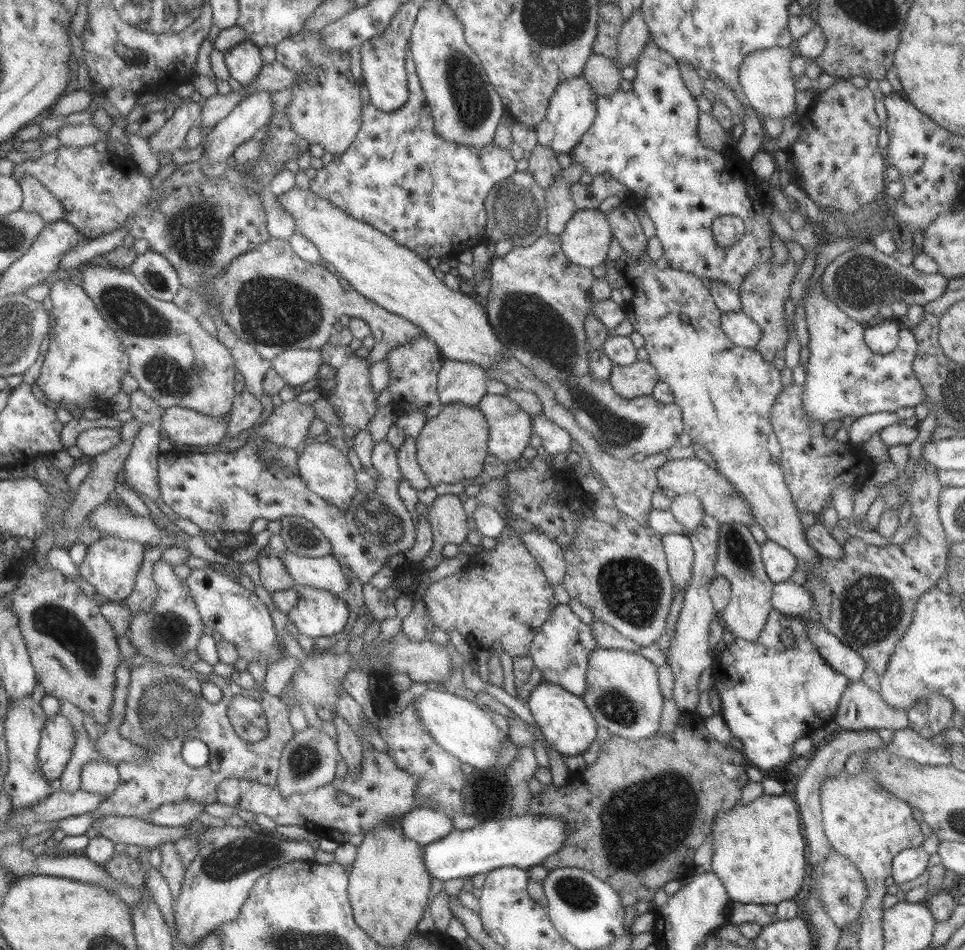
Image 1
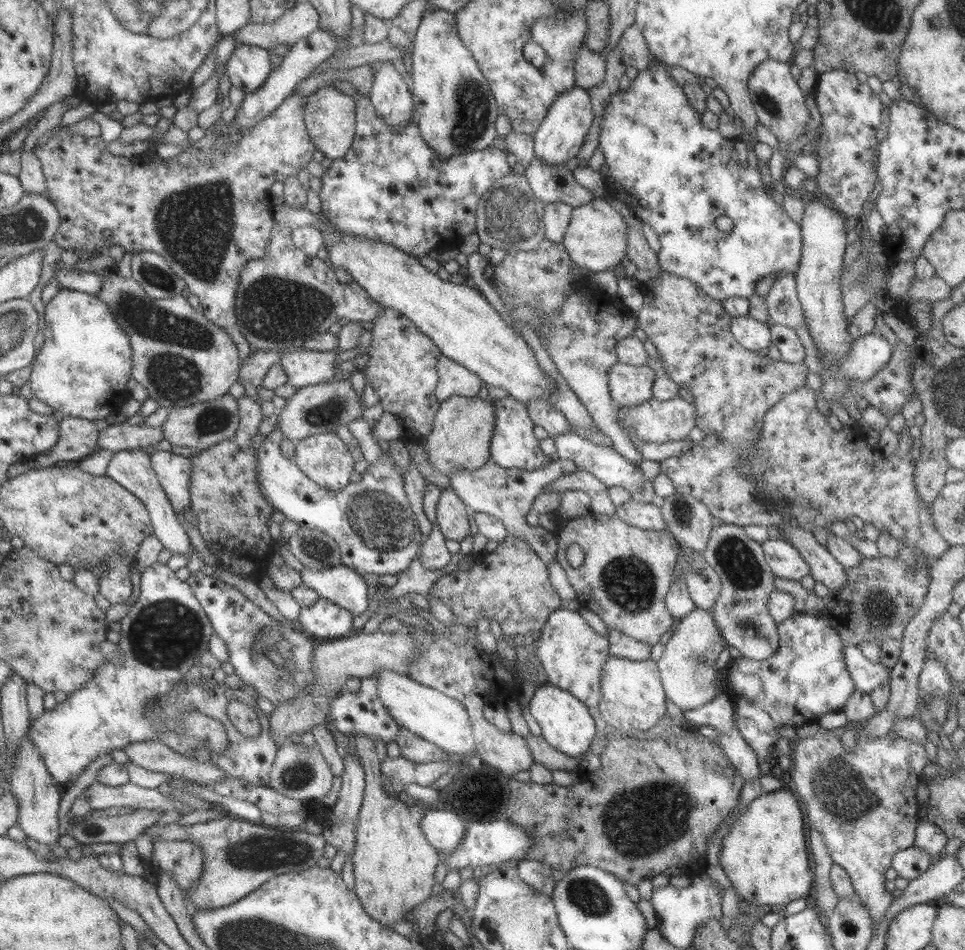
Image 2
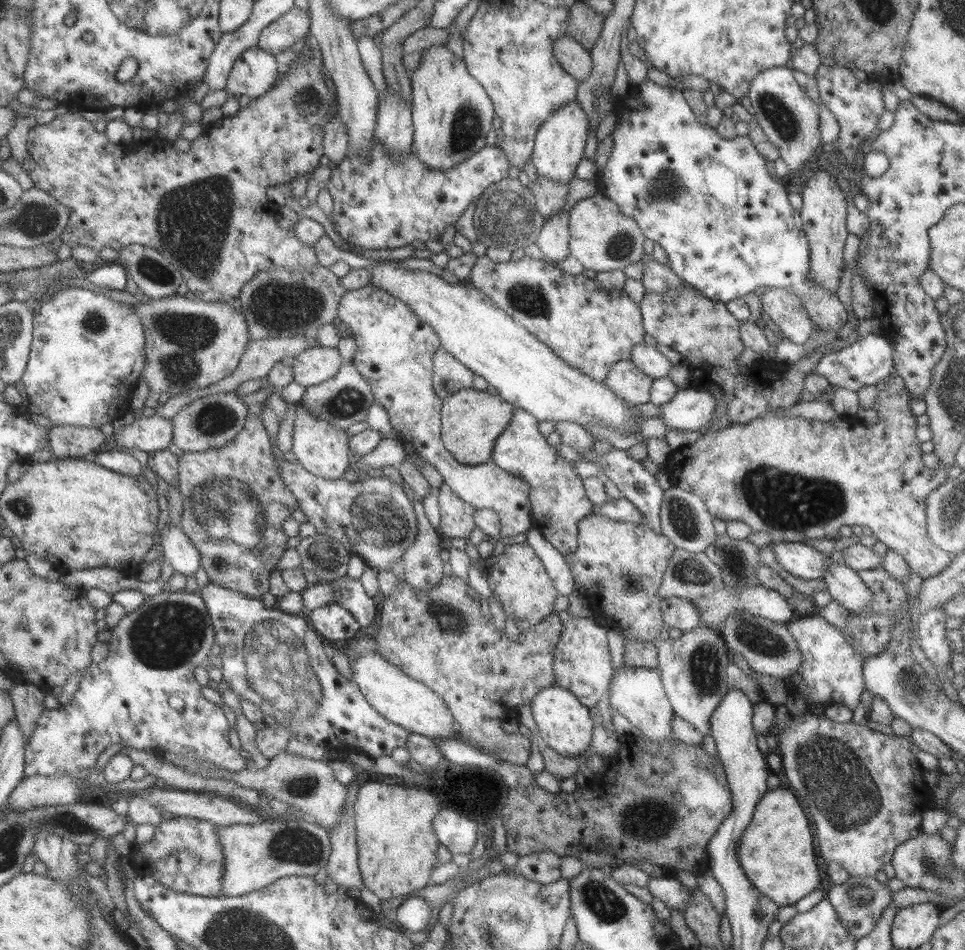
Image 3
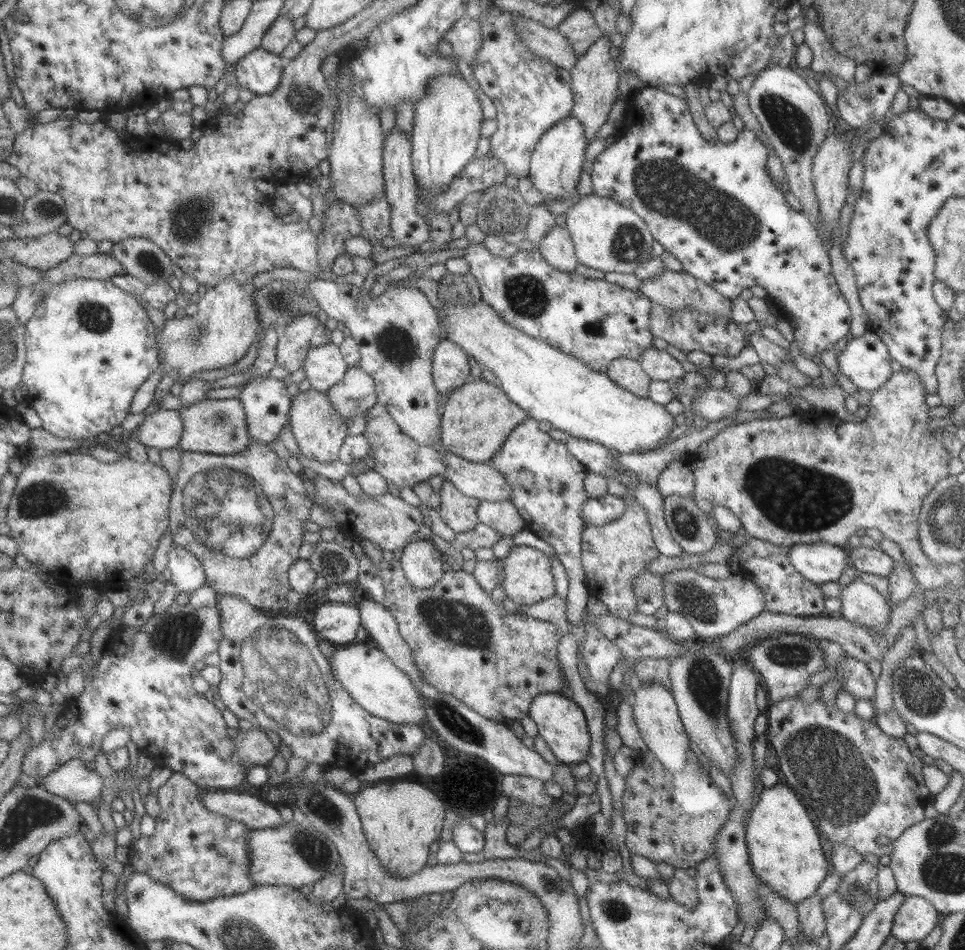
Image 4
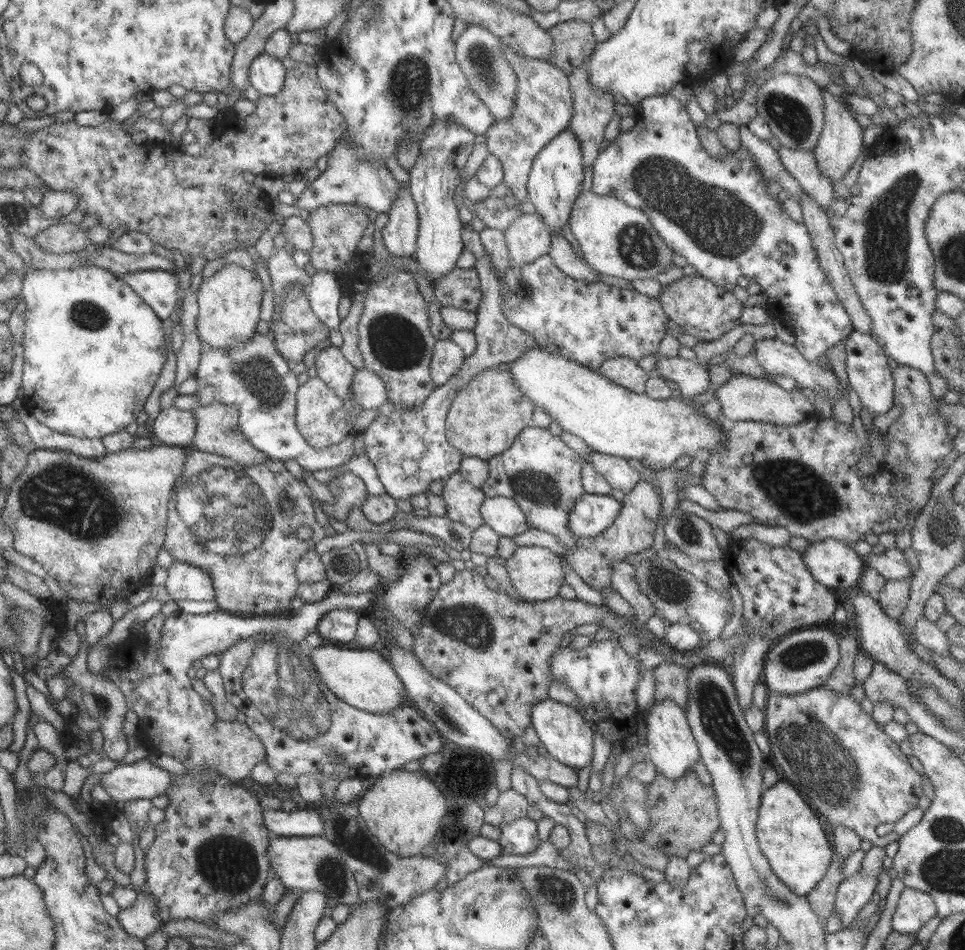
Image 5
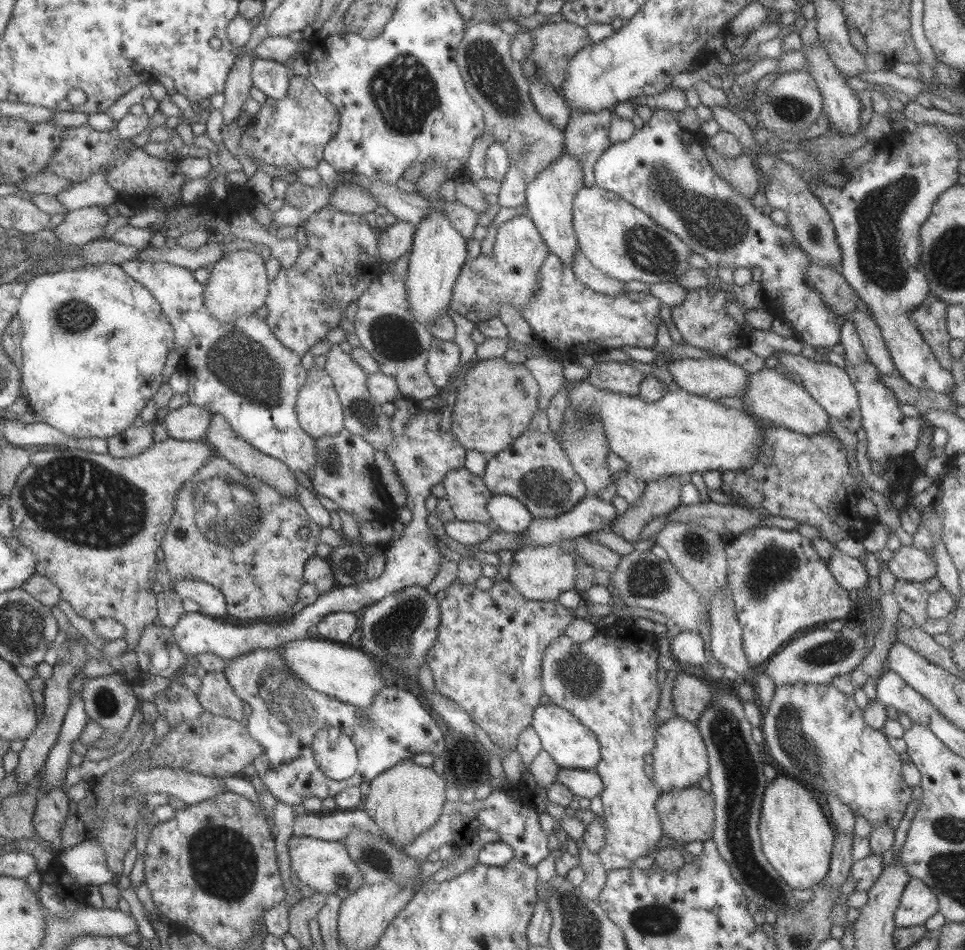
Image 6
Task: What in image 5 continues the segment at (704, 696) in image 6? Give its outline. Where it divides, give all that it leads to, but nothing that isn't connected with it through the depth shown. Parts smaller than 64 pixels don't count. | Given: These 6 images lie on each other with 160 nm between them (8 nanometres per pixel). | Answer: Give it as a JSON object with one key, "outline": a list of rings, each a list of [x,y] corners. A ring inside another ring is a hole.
{"outline":[[[663,663],[652,667],[653,698],[655,701],[673,701],[679,708],[687,710],[687,685],[686,676],[688,669],[685,666],[673,663]]]}

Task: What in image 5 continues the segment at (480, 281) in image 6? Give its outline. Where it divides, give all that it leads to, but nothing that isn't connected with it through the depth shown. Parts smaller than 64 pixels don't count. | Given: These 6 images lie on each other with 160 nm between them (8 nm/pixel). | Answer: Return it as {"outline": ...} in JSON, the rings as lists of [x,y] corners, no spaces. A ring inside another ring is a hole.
{"outline":[[[534,211],[531,213],[522,213],[516,218],[507,230],[503,231],[503,238],[507,243],[507,250],[510,256],[511,265],[524,265],[533,262],[535,258],[547,255],[550,247],[550,234],[545,228],[543,219],[539,218]],[[453,267],[433,284],[433,292],[440,306],[475,312],[481,298],[476,270]]]}

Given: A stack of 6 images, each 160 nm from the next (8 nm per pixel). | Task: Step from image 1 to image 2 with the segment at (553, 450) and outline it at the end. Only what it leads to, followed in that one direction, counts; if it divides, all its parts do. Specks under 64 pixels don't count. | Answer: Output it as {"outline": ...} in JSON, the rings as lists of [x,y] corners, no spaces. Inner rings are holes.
{"outline":[[[569,431],[565,432],[565,434],[559,434],[559,436],[551,436],[550,438],[553,439],[553,444],[555,445],[553,457],[571,460],[577,469],[589,472],[607,488],[613,485],[623,488],[629,494],[631,501],[647,504],[654,503],[655,494],[651,482],[643,476],[638,466],[629,463],[621,455],[617,455],[612,447],[591,445],[591,442]]]}

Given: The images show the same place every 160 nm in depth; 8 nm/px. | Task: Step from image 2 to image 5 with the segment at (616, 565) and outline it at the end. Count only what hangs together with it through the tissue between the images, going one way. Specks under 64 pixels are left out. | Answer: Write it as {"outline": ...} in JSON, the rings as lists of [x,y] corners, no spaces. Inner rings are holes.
{"outline":[[[641,480],[625,494],[625,498],[620,502],[620,513],[611,526],[596,537],[578,537],[575,550],[563,555],[563,560],[591,588],[597,591],[602,588],[612,590],[611,582],[609,582],[611,565],[615,562],[626,561],[629,554],[637,554],[652,546],[656,522],[660,513],[659,507],[661,507],[661,498],[656,494],[653,485]]]}

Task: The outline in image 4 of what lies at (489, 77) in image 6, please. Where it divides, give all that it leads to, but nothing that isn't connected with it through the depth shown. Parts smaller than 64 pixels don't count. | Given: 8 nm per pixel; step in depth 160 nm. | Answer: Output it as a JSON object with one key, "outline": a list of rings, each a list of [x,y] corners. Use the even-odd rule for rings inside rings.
{"outline":[[[463,14],[451,26],[451,29],[443,34],[442,39],[451,44],[453,54],[470,64],[480,49],[481,30],[478,22],[475,22],[473,18],[467,18],[467,14]]]}

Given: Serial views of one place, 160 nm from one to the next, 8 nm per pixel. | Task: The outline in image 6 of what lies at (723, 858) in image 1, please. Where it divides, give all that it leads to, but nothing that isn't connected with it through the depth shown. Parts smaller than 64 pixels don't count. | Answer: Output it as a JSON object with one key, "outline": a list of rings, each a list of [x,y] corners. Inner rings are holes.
{"outline":[[[777,775],[766,784],[762,794],[758,833],[767,862],[792,889],[813,888],[825,878],[836,832],[803,784],[787,775]]]}

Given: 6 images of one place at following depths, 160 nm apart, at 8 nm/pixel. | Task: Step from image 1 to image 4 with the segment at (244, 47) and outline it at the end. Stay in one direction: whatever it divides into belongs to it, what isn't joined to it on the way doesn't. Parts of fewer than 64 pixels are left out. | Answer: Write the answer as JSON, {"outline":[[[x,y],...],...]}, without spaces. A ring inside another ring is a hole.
{"outline":[[[259,46],[242,56],[231,70],[237,87],[246,88],[253,95],[265,95],[278,86],[283,65],[279,55]]]}

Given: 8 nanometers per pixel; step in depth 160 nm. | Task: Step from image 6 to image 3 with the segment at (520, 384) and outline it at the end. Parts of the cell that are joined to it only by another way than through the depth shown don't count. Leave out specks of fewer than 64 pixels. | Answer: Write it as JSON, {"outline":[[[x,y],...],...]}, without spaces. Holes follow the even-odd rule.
{"outline":[[[463,388],[442,398],[440,408],[440,438],[442,446],[459,464],[479,465],[490,461],[495,440],[507,428],[514,406],[498,395],[486,391]]]}

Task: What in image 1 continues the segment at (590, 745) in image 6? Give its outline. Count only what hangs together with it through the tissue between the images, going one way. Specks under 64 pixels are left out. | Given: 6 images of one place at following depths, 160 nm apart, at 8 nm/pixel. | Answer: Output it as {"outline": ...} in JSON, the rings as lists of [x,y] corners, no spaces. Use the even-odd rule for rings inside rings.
{"outline":[[[541,680],[527,697],[527,706],[533,721],[539,726],[540,732],[553,750],[565,757],[581,755],[595,740],[597,723],[591,717],[580,696],[567,692],[561,686]]]}

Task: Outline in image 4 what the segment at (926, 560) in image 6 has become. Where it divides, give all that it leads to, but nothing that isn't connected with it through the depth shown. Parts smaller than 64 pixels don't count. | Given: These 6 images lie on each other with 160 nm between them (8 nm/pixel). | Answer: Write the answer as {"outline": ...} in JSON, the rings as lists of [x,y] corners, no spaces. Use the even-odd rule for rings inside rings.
{"outline":[[[875,546],[847,547],[848,558],[851,559],[851,567],[857,574],[875,574],[887,577],[895,562],[887,554]]]}

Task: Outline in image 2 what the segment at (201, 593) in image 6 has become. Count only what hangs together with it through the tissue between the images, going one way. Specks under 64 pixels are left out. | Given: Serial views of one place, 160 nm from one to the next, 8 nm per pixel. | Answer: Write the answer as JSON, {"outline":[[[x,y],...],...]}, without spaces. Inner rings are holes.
{"outline":[[[119,450],[111,457],[107,466],[103,469],[103,473],[115,481],[116,484],[122,486],[127,493],[130,493],[133,497],[139,499],[143,503],[143,507],[149,514],[149,519],[152,534],[154,534],[157,540],[162,544],[162,548],[170,550],[172,554],[187,554],[191,556],[191,549],[189,546],[189,539],[183,529],[183,526],[177,520],[169,500],[167,500],[162,486],[157,482],[157,478],[151,468],[151,462],[149,462],[149,454],[145,450]]]}

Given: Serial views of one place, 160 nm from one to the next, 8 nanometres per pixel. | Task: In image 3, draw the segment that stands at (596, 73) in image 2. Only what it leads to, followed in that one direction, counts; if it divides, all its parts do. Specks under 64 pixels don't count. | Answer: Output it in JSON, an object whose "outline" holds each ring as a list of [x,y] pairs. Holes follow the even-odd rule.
{"outline":[[[565,36],[554,40],[552,55],[577,83],[581,83],[591,72],[590,54],[575,39]]]}

